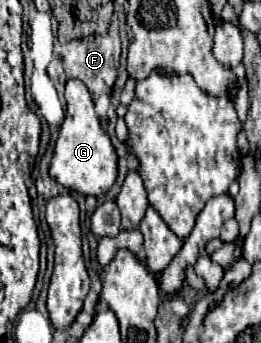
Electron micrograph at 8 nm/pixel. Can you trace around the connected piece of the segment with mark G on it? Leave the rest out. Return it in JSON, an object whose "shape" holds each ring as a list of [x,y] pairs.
{"shape":[[[70,79],[66,83],[66,117],[58,131],[58,141],[54,147],[54,157],[50,165],[50,175],[64,187],[78,191],[82,195],[102,197],[116,181],[118,175],[118,155],[108,137],[102,129],[102,123],[94,111],[94,101],[88,93],[88,87],[78,81]]]}

